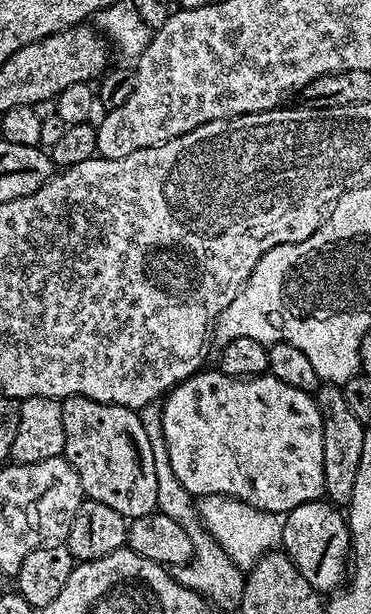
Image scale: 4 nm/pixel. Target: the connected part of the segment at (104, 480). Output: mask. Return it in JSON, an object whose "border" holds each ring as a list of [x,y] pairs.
{"border":[[[86,396],[64,397],[61,400],[61,409],[65,439],[63,455],[65,461],[75,470],[75,474],[79,474],[82,493],[88,499],[103,502],[103,506],[111,506],[111,510],[119,510],[119,514],[123,514],[128,521],[158,511],[155,454],[140,415],[132,408],[95,402]]]}

